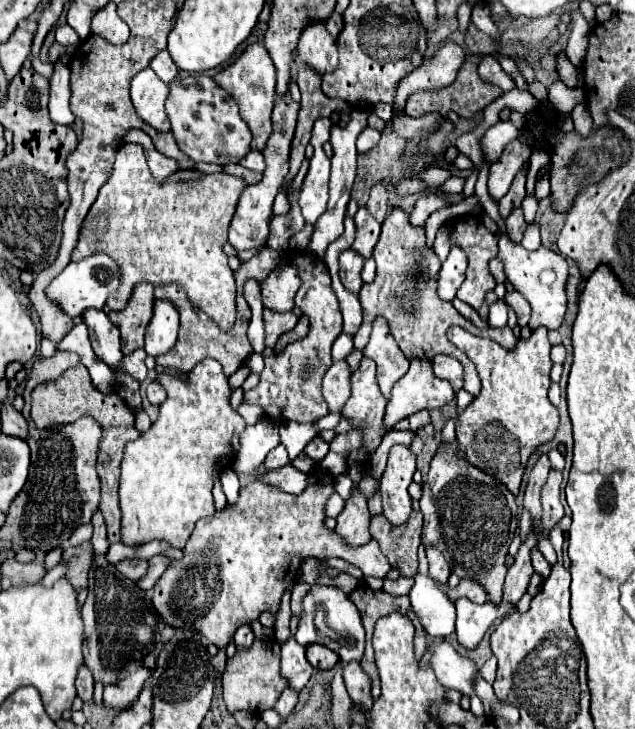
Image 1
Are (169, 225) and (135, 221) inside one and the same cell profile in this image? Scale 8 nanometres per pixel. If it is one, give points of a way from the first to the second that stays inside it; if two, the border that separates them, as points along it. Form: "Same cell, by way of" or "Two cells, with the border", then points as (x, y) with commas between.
Same cell, by way of (152, 217)

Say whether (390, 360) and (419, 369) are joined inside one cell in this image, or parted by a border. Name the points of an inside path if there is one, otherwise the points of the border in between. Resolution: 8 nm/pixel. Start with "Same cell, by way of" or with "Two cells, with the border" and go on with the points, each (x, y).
Two cells, with the border (386, 402), (391, 398), (394, 384), (408, 373), (409, 361)

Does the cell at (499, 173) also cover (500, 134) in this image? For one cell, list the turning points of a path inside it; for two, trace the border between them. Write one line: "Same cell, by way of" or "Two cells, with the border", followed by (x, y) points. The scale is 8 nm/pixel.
Two cells, with the border (491, 163), (494, 163), (496, 162), (496, 160), (498, 160), (498, 158), (502, 155), (504, 148), (510, 142), (513, 142), (514, 140), (518, 139)

